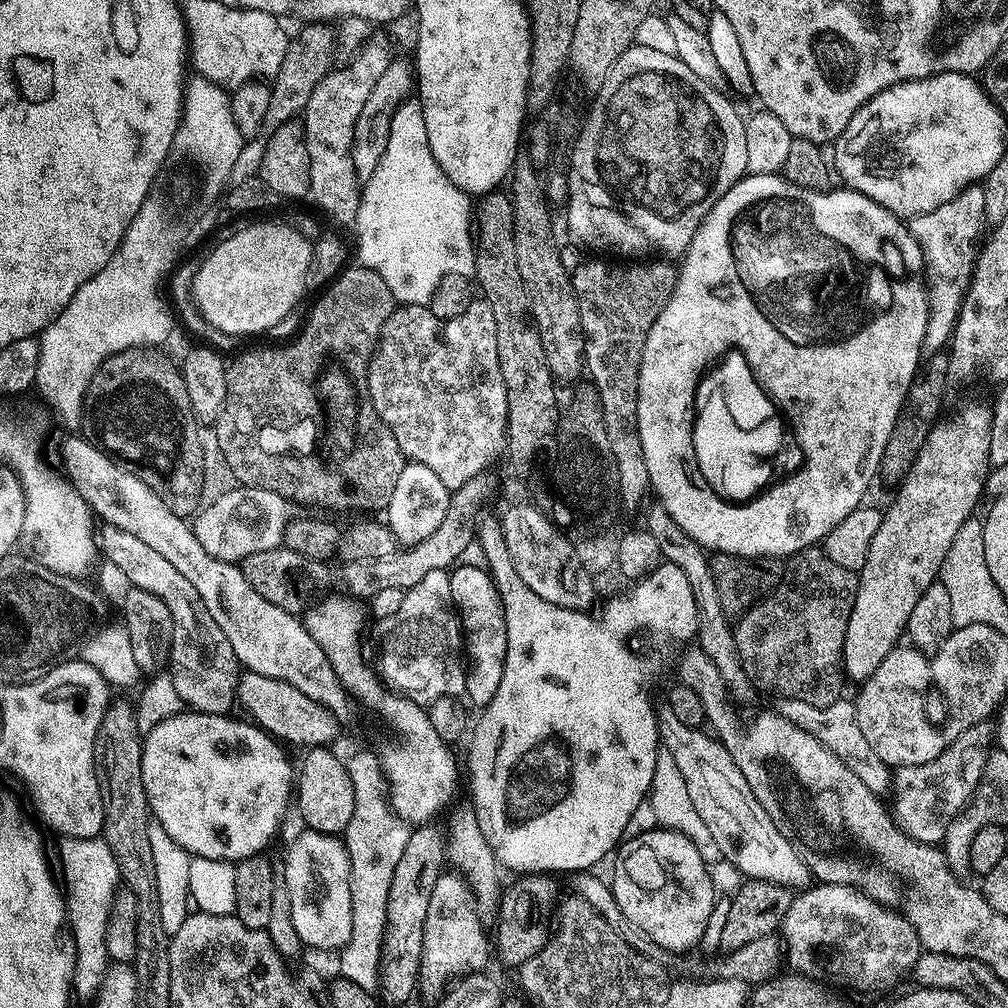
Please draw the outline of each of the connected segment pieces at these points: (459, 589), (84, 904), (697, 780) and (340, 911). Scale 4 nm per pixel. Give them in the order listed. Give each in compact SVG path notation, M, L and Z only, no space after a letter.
M460 562L448 572L450 578L450 594L452 600L456 603L456 610L460 618L460 626L464 633L464 650L466 653L466 686L464 687L464 696L467 703L473 709L483 710L490 702L490 698L494 698L494 694L498 694L498 686L502 683L502 670L506 666L506 614L502 598L498 594L496 584L492 581L492 574L487 567L476 564L464 564Z
M66 836L59 842L69 915L72 917L73 935L76 937L77 971L81 977L99 978L104 975L110 962L106 950L106 922L112 899L122 882L118 862L114 862L114 854L103 838Z
M657 699L654 707L656 723L660 726L660 743L672 755L674 762L678 762L678 770L682 770L686 778L686 791L690 793L690 802L694 802L694 810L698 810L702 822L706 822L710 834L714 834L714 842L718 842L721 857L725 861L728 860L747 879L774 882L789 890L809 887L812 875L803 855L796 845L778 830L773 818L755 797L746 776L730 758L730 752L726 750L724 743L716 739L715 735L707 731L704 733L700 728L686 726L686 722L674 718L674 710L670 710L667 699Z
M303 830L292 840L284 856L282 875L290 890L291 917L301 945L339 950L350 938L350 858L339 835Z

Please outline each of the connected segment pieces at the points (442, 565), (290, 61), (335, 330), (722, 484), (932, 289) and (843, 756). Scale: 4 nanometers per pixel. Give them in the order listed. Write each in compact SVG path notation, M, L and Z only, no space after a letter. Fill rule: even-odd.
M485 471L466 486L462 486L452 493L450 506L446 510L446 518L442 518L438 530L426 538L426 542L418 542L418 546L404 548L390 554L387 558L370 558L370 562L347 562L348 588L347 591L356 598L371 598L378 594L378 590L386 590L390 586L398 586L402 589L413 588L430 574L430 570L448 570L461 559L460 556L468 547L473 547L477 539L477 531L481 527L480 511L488 504L488 499L496 492L496 480L491 476L491 471Z
M308 22L297 36L288 41L286 58L282 58L282 66L278 66L278 74L271 81L272 93L261 129L271 130L282 123L282 118L295 119L303 113L304 108L314 93L314 88L322 78L328 75L333 67L334 32L327 23ZM332 64L332 65L331 65Z
M363 266L345 267L344 271L319 293L316 305L312 308L312 317L304 324L297 340L284 344L281 348L252 348L244 352L236 361L228 364L226 374L226 402L216 416L214 431L216 444L224 455L230 471L236 475L235 483L245 488L261 488L280 495L283 500L296 504L313 504L316 508L329 508L332 512L360 512L356 514L380 514L385 511L394 495L394 486L398 477L402 475L405 458L402 450L398 450L398 442L394 442L394 434L382 422L378 410L374 410L374 402L370 398L368 389L368 363L372 361L372 353L376 351L376 343L380 341L380 331L390 316L394 301L390 294L390 286L382 282L382 278L374 271Z
M739 350L729 351L722 362L717 363L705 375L696 392L696 410L694 435L702 478L706 478L708 485L729 502L747 502L752 497L759 496L777 479L776 459L784 448L780 441L782 416L778 411L777 401L769 395L764 385L752 373L752 367L746 363L745 353Z
M973 186L959 192L950 202L938 206L938 210L918 214L907 221L924 260L924 286L928 308L922 347L925 353L939 353L943 349L940 347L943 344L945 347L951 341L952 331L956 328L956 318L960 313L960 301L964 299L974 267L974 255L978 250L975 240L981 239L979 232L986 228L984 206L983 187Z
M843 696L826 707L814 706L813 703L805 702L802 699L788 697L781 697L777 702L779 704L776 705L776 711L780 716L786 718L788 722L792 722L794 726L798 726L800 730L818 738L819 742L836 757L846 762L846 766L850 766L850 770L853 770L854 774L862 779L862 782L866 782L866 786L872 793L882 796L889 791L891 767L872 751L863 731L859 729L856 705L851 699Z

